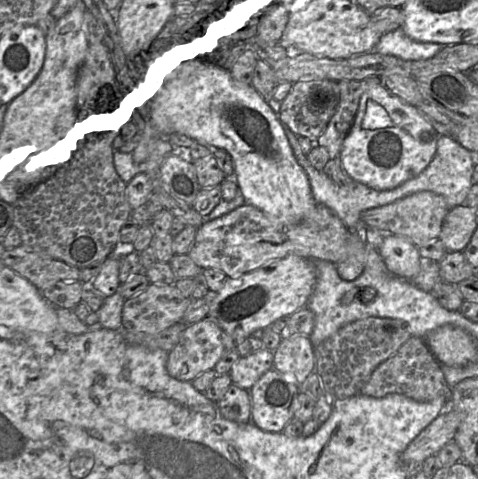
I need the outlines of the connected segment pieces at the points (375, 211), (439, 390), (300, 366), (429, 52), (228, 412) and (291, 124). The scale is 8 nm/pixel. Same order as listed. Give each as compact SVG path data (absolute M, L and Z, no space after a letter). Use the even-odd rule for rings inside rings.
M421 191L393 203L364 210L361 213L361 222L364 226L404 237L419 247L439 237L443 221L449 211L450 207L443 196L430 191Z
M410 335L393 355L373 371L360 389L359 395L382 398L390 394L400 394L418 402L431 402L440 396L445 396L447 403L450 389L445 381L442 366L424 340Z
M283 335L273 353L273 369L290 376L300 387L315 371L314 346L307 336Z
M399 27L381 35L373 50L403 60L421 60L433 57L441 48L438 43L413 40Z
M232 383L217 402L219 411L226 420L237 424L251 422L250 392Z
M306 80L292 84L288 95L281 101L278 118L297 136L304 136L316 143L334 115L340 99L338 81Z

